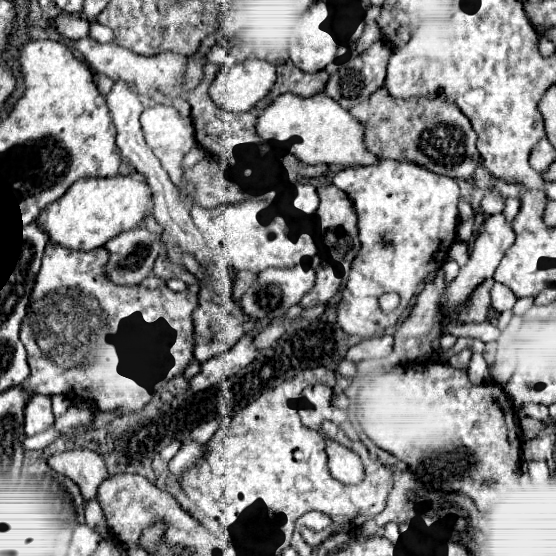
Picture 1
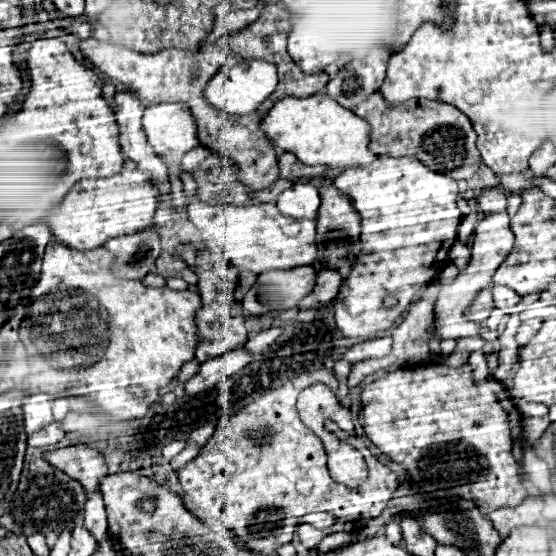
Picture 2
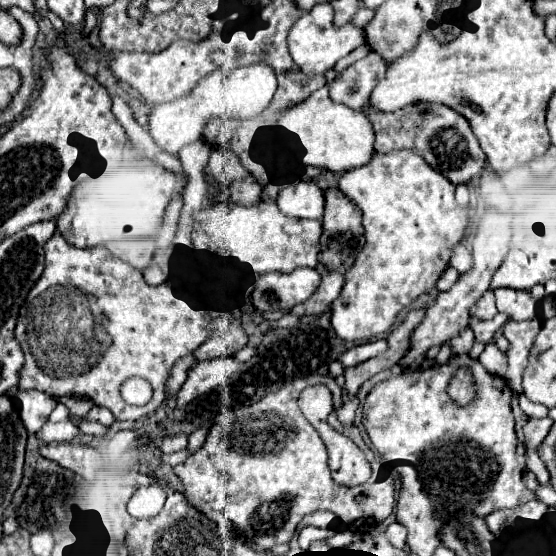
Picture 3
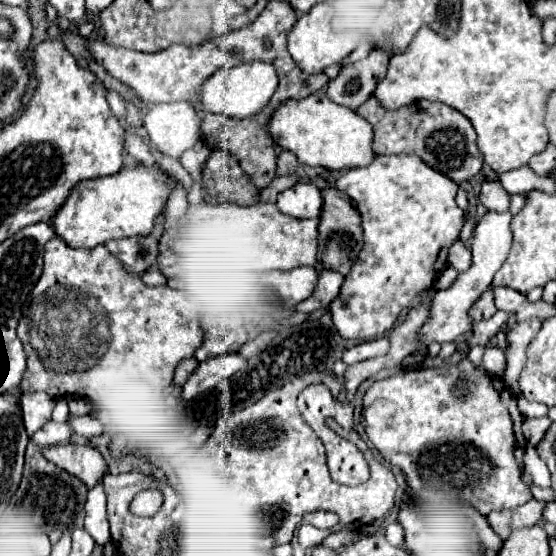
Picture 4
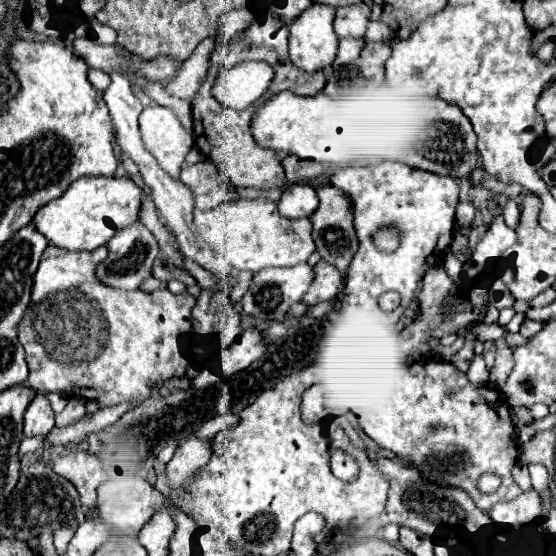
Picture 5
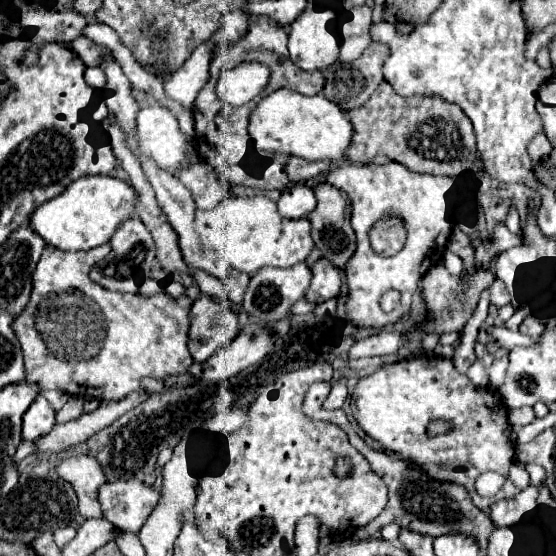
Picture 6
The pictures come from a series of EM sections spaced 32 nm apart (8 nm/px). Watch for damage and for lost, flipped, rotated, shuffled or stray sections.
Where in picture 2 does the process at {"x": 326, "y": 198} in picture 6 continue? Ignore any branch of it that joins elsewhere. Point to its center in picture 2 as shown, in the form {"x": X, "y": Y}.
{"x": 339, "y": 227}

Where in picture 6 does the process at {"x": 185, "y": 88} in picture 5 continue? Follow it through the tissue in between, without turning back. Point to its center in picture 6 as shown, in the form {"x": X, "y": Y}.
{"x": 194, "y": 75}

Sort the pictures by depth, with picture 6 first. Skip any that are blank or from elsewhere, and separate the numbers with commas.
6, 5, 1, 2, 4, 3

